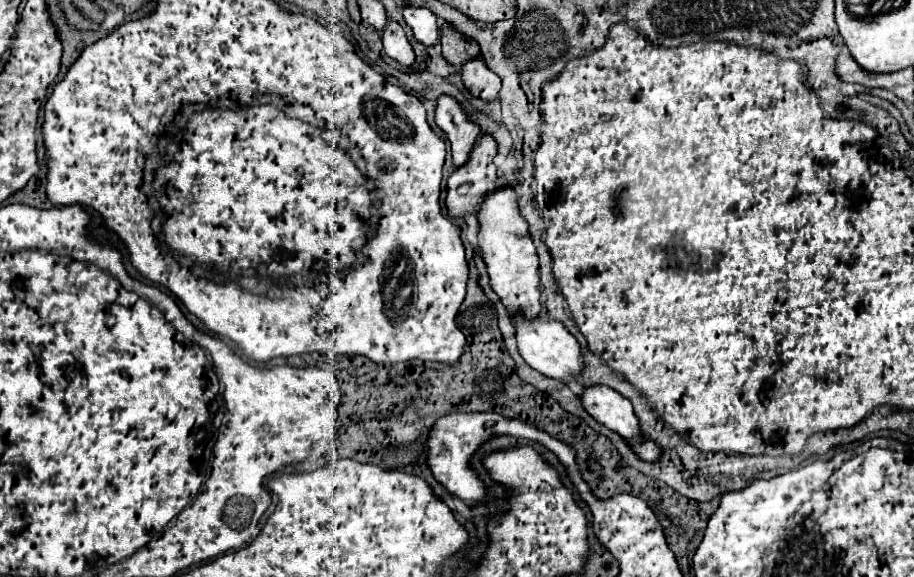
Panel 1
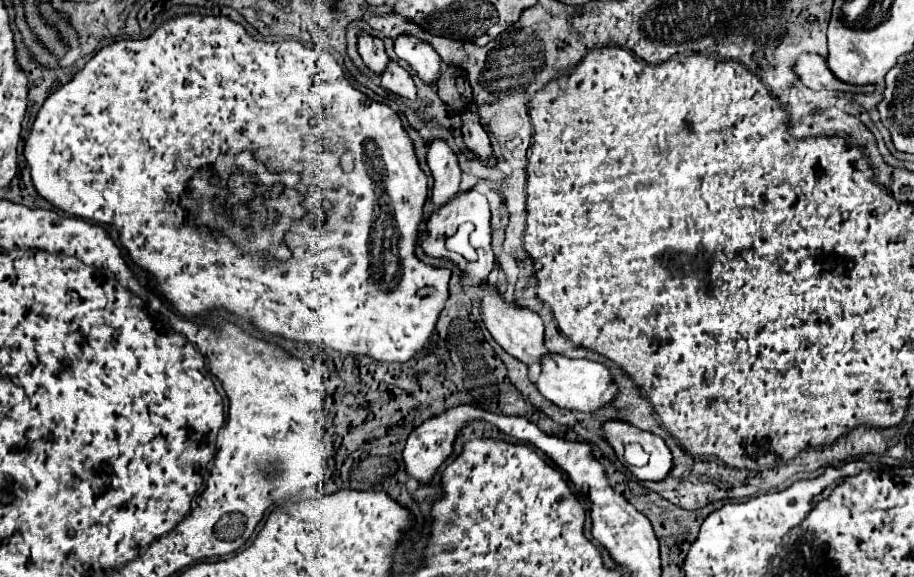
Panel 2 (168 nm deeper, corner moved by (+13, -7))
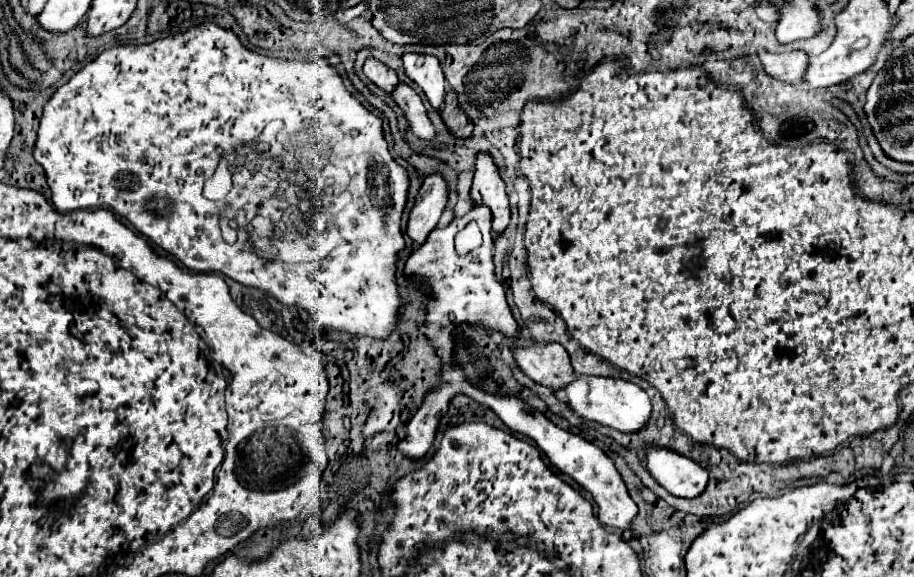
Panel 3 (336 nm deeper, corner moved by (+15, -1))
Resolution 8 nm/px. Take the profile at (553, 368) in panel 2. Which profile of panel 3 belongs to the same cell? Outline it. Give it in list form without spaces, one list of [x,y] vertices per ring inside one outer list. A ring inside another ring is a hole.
[[[579,375],[573,383],[565,387],[565,395],[569,397],[569,407],[577,415],[585,417],[587,421],[595,421],[599,425],[617,429],[621,433],[639,433],[647,425],[653,411],[649,395],[635,383],[623,379]]]

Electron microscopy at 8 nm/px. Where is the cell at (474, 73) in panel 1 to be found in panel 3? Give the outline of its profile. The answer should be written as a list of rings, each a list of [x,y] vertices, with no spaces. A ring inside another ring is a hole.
[[[489,153],[477,155],[477,171],[471,187],[473,205],[485,203],[493,215],[493,233],[501,235],[509,225],[509,197],[505,193],[505,183],[499,169]]]

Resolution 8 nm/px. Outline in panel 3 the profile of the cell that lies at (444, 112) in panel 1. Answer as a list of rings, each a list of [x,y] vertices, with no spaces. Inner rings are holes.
[[[439,173],[427,175],[423,179],[423,185],[417,195],[417,203],[413,205],[409,213],[409,223],[407,223],[407,235],[419,247],[425,243],[429,231],[437,227],[437,221],[447,205],[447,183]]]

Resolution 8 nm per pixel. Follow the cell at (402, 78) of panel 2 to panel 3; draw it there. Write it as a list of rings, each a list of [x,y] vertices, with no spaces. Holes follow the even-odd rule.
[[[401,83],[397,87],[397,91],[393,93],[393,99],[403,109],[413,135],[423,139],[423,141],[433,141],[435,139],[435,129],[433,129],[433,125],[431,125],[431,121],[425,113],[425,107],[423,107],[419,95],[409,85]]]

